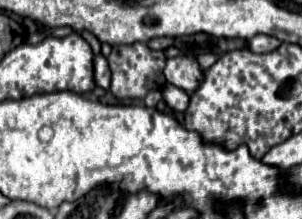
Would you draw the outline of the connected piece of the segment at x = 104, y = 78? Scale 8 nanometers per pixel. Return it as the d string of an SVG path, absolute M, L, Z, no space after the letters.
M102 54L94 56L94 80L100 88L110 88L110 68Z

